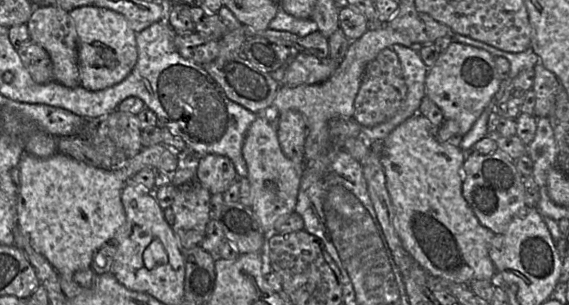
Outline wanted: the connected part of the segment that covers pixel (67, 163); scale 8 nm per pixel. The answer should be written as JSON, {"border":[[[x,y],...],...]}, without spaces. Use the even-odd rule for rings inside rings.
{"border":[[[164,144],[143,148],[134,158],[116,170],[106,170],[89,166],[61,153],[48,158],[39,158],[24,153],[19,161],[20,184],[17,198],[17,225],[31,246],[44,256],[59,275],[73,275],[91,267],[93,253],[110,242],[126,220],[121,201],[122,189],[132,177],[143,168],[150,167],[172,175],[182,164],[182,154],[178,154]]]}

